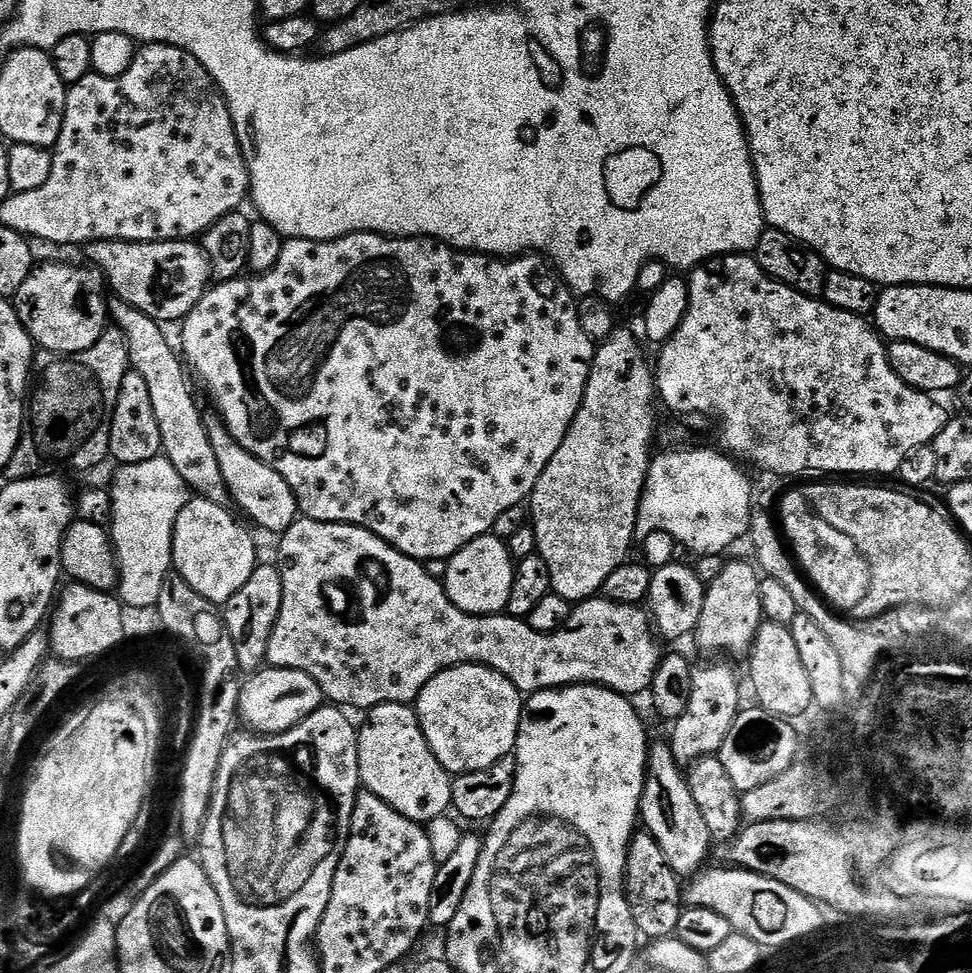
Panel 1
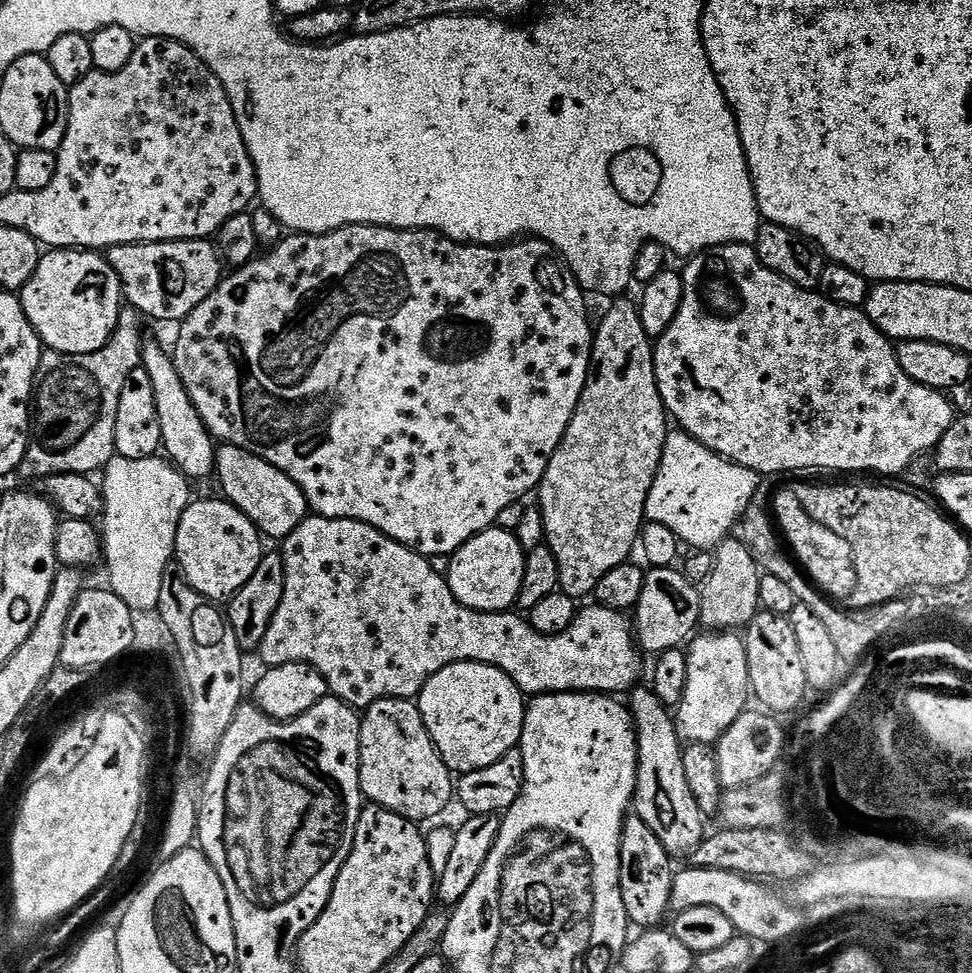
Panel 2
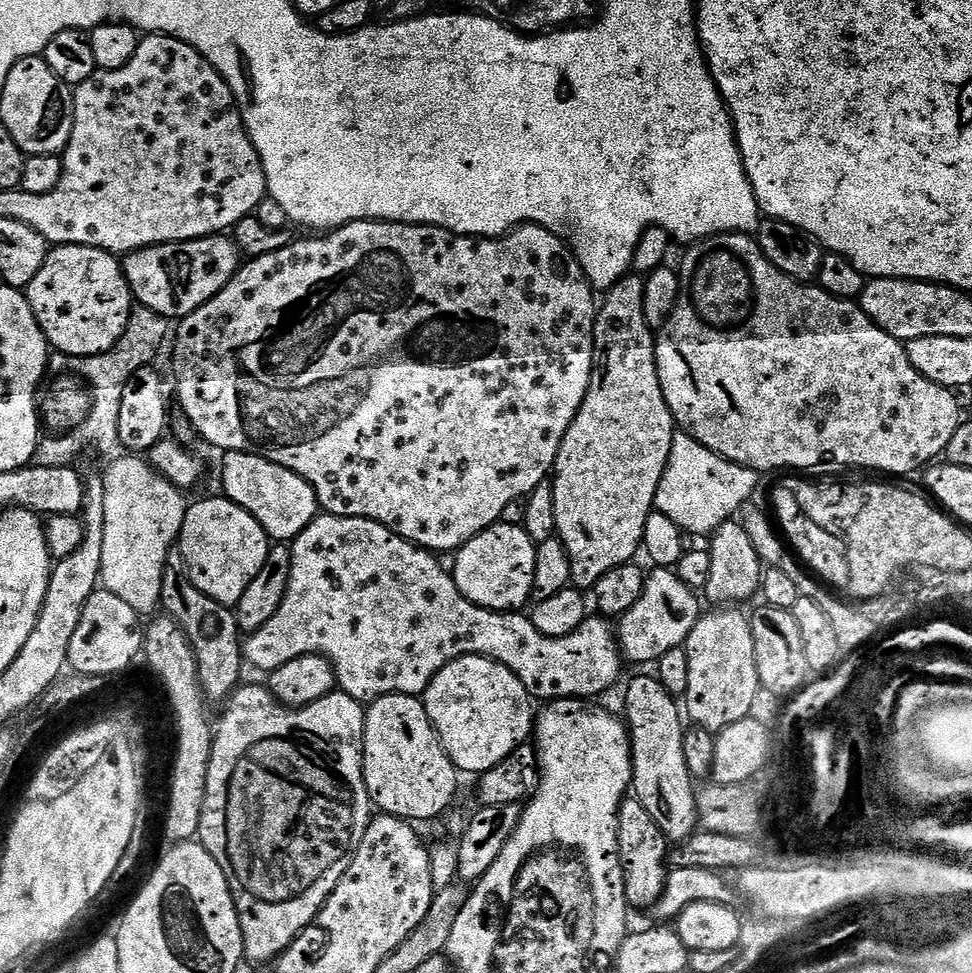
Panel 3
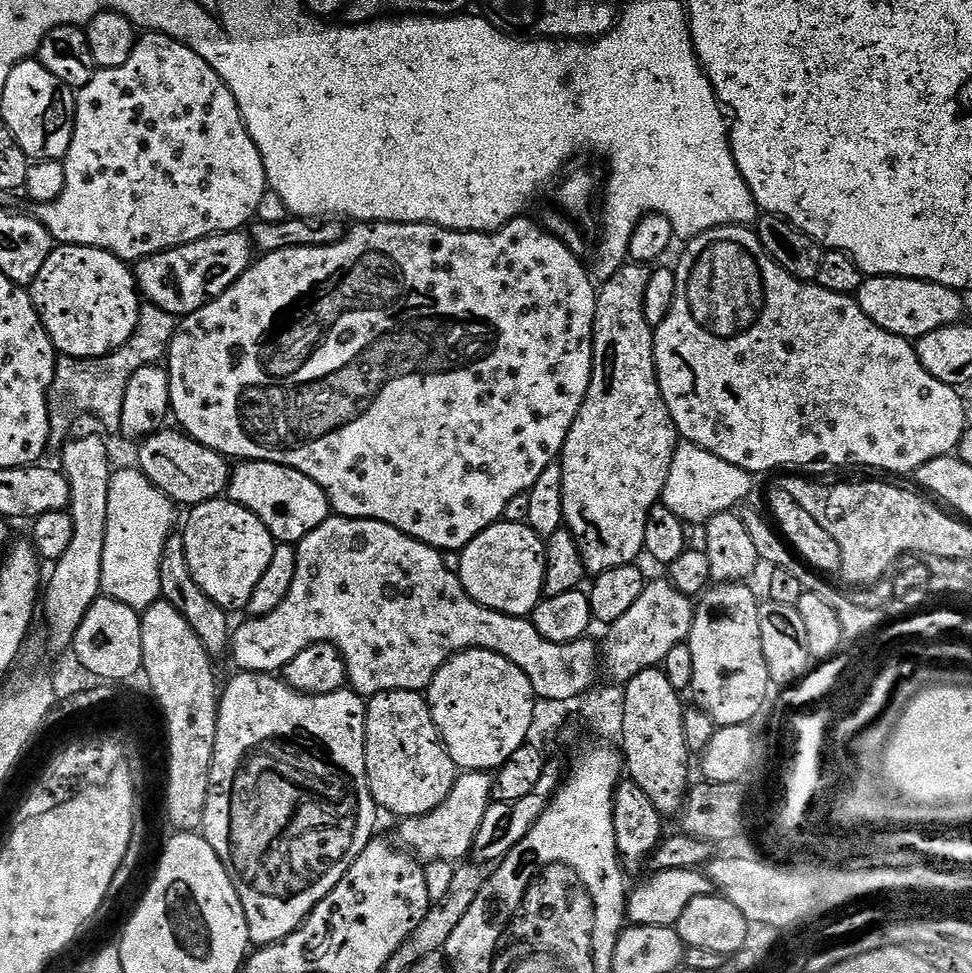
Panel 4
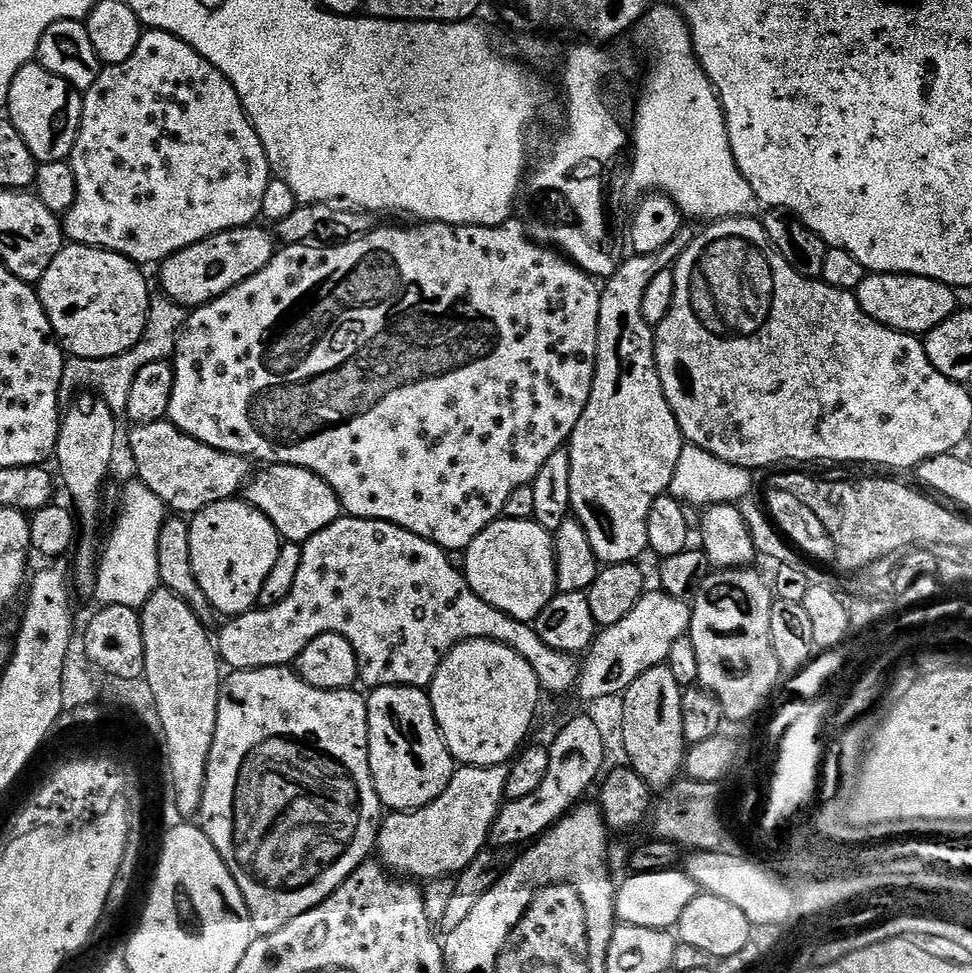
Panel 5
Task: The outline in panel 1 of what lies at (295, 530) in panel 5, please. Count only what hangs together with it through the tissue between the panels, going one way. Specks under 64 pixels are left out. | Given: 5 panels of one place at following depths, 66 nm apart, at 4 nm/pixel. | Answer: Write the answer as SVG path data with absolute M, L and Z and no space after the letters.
M219 418L207 421L210 446L214 446L214 455L218 457L218 467L222 470L222 478L230 492L233 503L245 512L266 530L281 533L292 525L298 518L299 508L293 491L287 485L282 474L266 462L262 462L254 454L250 454L228 432L223 420Z

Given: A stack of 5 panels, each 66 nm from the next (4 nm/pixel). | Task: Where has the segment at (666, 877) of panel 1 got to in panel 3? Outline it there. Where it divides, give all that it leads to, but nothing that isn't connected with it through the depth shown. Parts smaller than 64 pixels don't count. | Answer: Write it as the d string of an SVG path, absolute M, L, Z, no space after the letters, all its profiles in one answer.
M625 798L616 811L616 831L614 845L620 853L622 865L622 887L624 899L636 908L651 909L661 893L664 892L666 879L666 855L670 841L664 831L646 814L646 808L635 798Z

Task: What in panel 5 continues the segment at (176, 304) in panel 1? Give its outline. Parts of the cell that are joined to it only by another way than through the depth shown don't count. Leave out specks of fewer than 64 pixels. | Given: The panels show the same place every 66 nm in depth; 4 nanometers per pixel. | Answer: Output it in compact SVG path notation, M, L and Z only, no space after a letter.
M256 227L231 228L194 246L186 246L186 250L178 250L159 265L159 291L181 304L184 309L195 310L246 282L246 278L254 278L254 274L265 268L278 251L273 233L269 229L267 232L264 228Z

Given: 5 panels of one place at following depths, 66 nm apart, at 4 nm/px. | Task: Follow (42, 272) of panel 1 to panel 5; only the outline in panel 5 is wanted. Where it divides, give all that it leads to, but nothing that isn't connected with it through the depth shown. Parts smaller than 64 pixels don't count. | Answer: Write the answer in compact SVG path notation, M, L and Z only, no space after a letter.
M65 243L58 258L54 258L46 274L42 274L38 291L42 310L46 310L46 318L50 318L52 335L69 357L114 358L129 352L144 337L148 308L152 305L144 272L135 260L117 252Z

